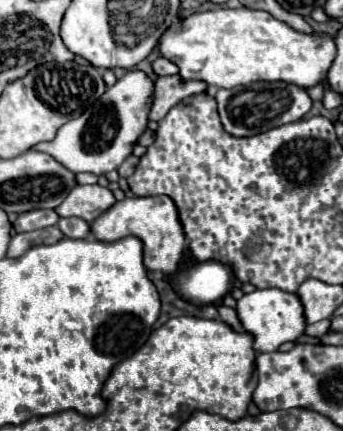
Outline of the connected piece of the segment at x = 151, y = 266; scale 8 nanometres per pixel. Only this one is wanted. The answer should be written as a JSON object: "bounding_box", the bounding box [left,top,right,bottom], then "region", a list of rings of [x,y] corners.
{"bounding_box":[92,196,184,274],"region":[[[146,196],[146,198],[124,198],[112,208],[102,212],[92,224],[92,236],[100,242],[116,242],[126,236],[136,236],[144,244],[144,266],[148,270],[160,270],[172,274],[184,252],[184,232],[178,220],[176,206],[168,196]]]}

